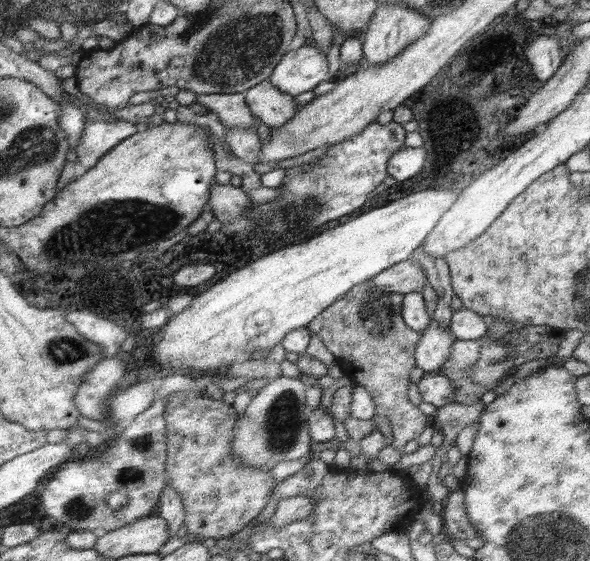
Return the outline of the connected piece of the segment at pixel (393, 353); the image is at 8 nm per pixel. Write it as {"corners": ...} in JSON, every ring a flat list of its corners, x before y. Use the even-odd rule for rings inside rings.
{"corners":[[367,279,323,310,316,321,306,327,310,336,319,337,335,356,353,385,370,393,375,414,386,417,391,425,390,445,401,451,408,441,417,440,431,422,431,418,408,399,410,374,416,367,416,347,422,335,404,322,403,301,403,294,375,290,371,279]]}

